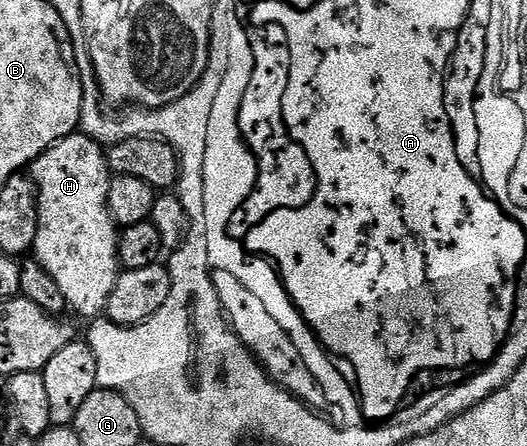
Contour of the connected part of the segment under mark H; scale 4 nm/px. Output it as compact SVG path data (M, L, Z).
M82 134L66 136L30 164L29 175L39 191L34 259L47 271L49 278L57 282L72 313L102 317L121 271L121 232L109 210L113 173L107 165L104 145Z

